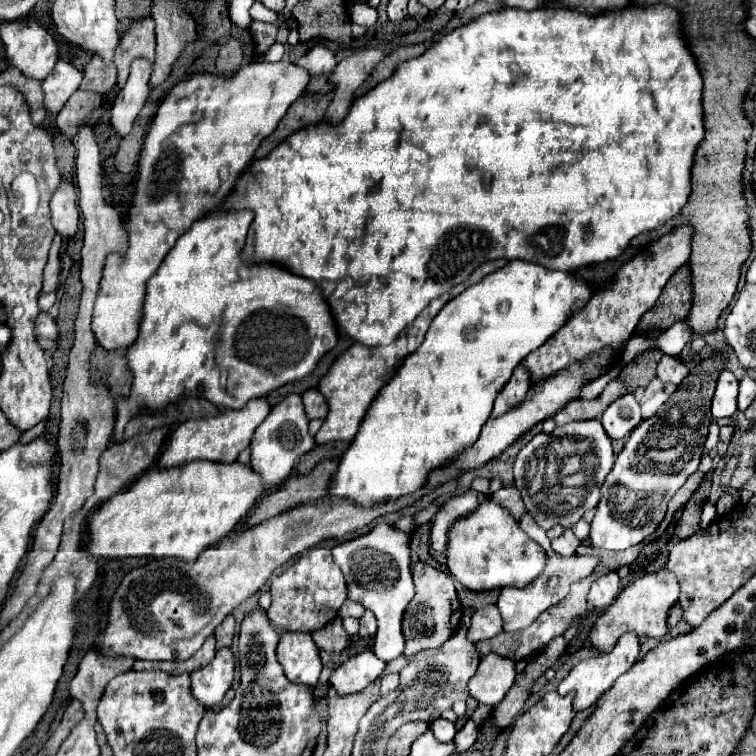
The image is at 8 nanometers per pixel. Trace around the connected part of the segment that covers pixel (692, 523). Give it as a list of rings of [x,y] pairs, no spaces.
[[[694,494],[690,498],[690,502],[684,506],[682,514],[680,514],[680,520],[676,524],[676,532],[674,536],[678,540],[684,540],[692,534],[696,534],[700,530],[700,514],[702,514],[702,504],[704,504],[704,496],[702,494]]]

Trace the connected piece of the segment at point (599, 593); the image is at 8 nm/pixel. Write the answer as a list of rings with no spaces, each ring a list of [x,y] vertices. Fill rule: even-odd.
[[[610,572],[606,576],[600,576],[592,588],[590,588],[590,594],[588,594],[588,602],[590,606],[594,608],[608,608],[616,596],[620,592],[620,582],[618,582],[618,574],[616,572]]]

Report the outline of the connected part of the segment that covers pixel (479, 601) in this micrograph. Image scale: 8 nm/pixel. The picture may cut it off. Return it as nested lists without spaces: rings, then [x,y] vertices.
[[[464,590],[458,594],[464,608],[482,608],[482,606],[488,606],[488,604],[494,604],[496,598],[498,598],[498,590],[492,590],[492,592],[470,592],[470,590]]]

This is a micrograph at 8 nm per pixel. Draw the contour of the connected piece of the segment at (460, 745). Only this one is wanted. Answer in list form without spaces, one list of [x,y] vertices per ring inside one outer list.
[[[468,720],[462,730],[456,732],[456,752],[466,752],[478,738],[478,726]]]

